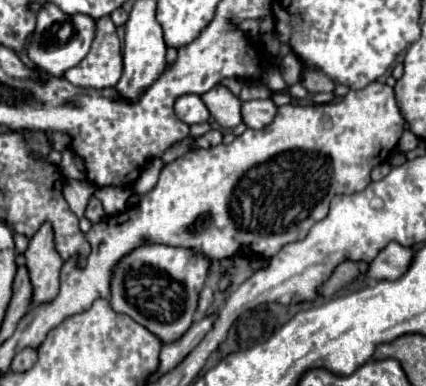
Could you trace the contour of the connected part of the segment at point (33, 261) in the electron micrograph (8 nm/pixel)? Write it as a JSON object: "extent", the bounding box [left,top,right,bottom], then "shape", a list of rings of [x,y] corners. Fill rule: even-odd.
{"extent":[24,223,64,305],"shape":[[[42,223],[40,231],[30,239],[24,257],[34,285],[34,305],[54,299],[58,295],[58,277],[64,261],[54,247],[50,223]]]}

